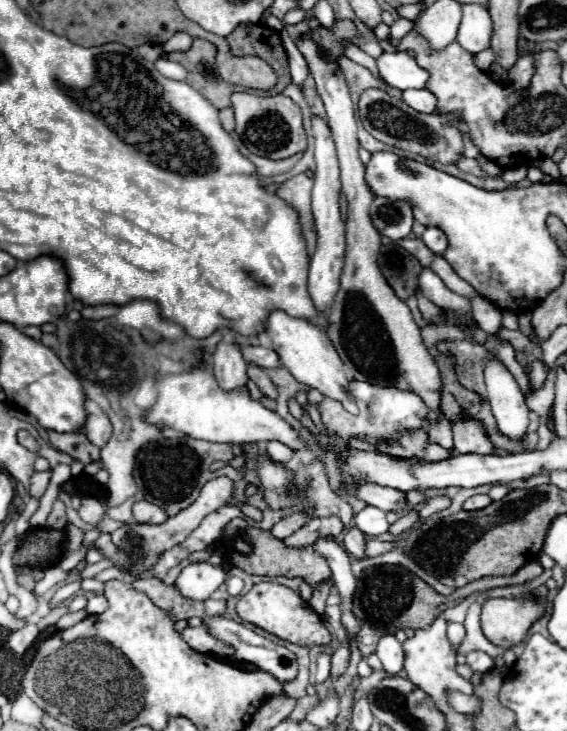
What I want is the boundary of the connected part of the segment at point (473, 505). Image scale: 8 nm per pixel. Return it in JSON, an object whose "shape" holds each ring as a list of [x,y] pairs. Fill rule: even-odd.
{"shape":[[[481,494],[481,496],[471,496],[471,498],[463,504],[463,508],[465,508],[465,510],[481,510],[481,508],[485,508],[485,506],[489,506],[489,504],[491,504],[491,498],[485,496],[485,494]]]}

